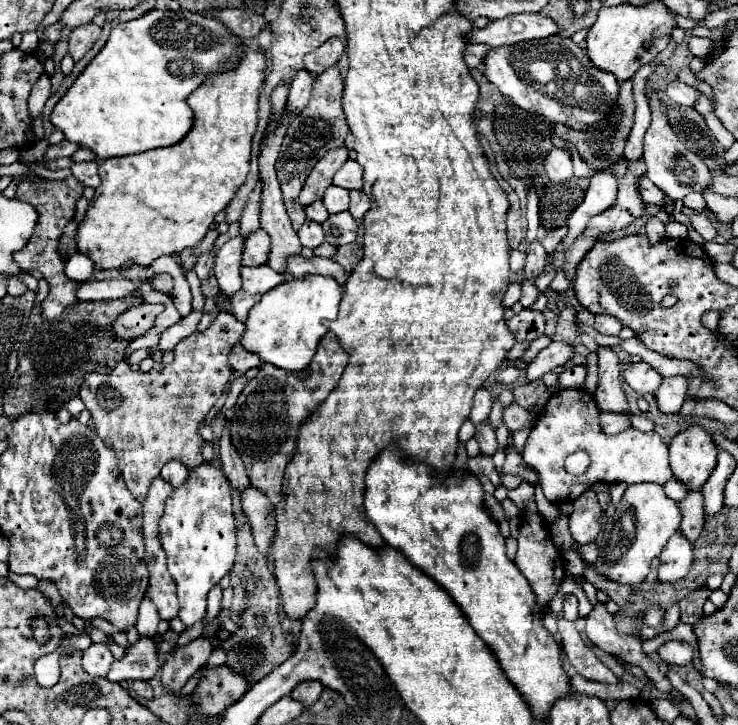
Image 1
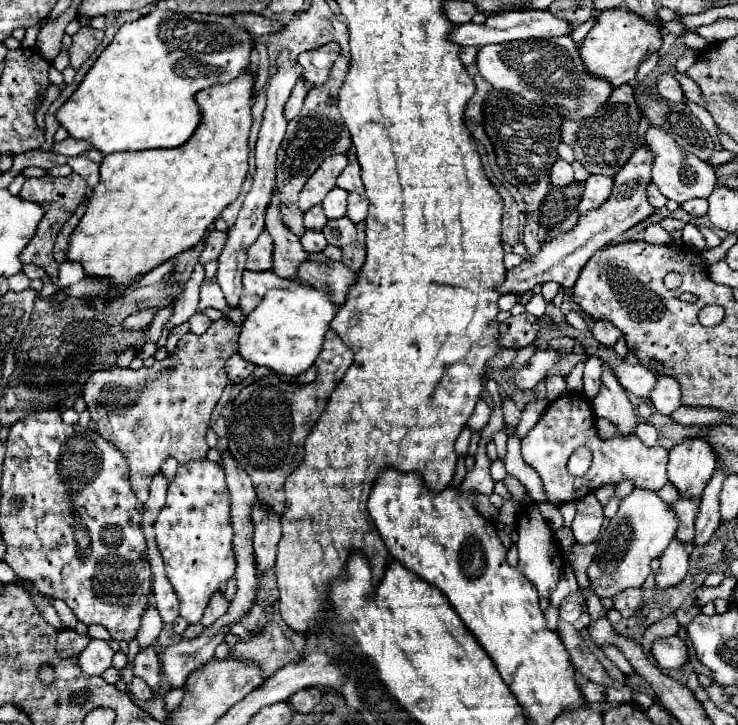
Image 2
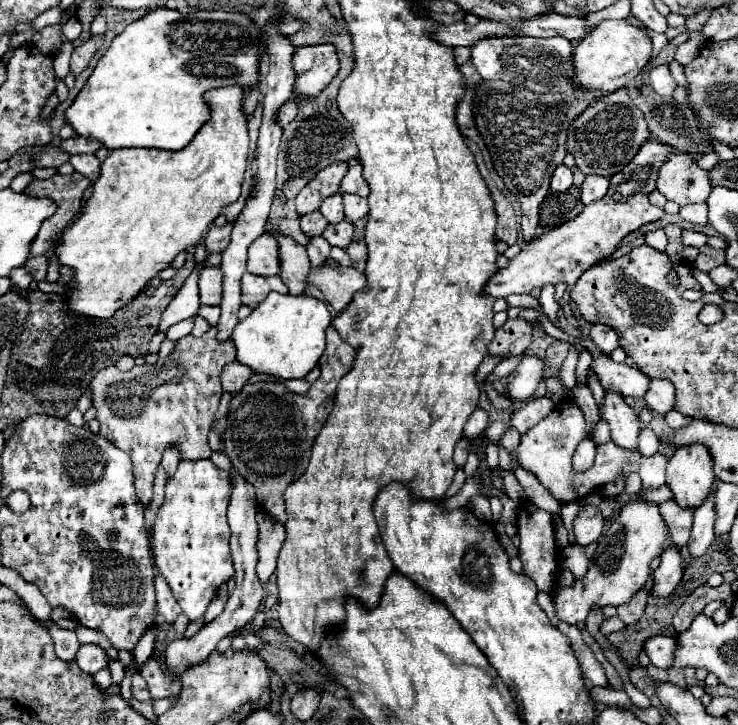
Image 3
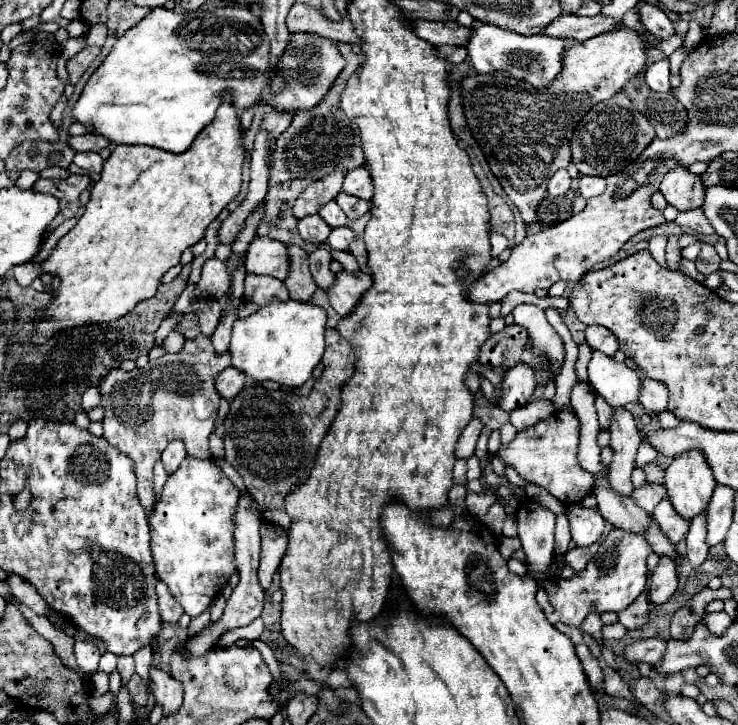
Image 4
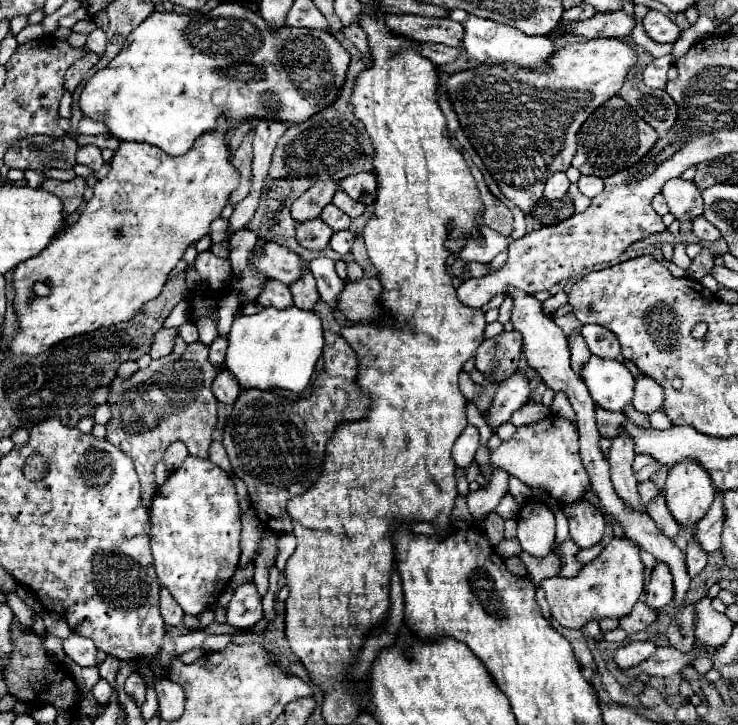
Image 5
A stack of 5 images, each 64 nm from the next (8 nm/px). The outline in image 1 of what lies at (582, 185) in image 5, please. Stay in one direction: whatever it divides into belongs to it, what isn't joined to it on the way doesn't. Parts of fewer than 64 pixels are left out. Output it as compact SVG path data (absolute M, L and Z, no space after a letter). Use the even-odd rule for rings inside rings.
M598 172L590 178L590 186L586 190L586 196L582 200L582 204L572 212L568 226L570 232L564 238L564 244L572 244L576 234L584 228L584 224L588 222L590 216L604 212L606 208L610 208L616 200L616 178L610 172Z

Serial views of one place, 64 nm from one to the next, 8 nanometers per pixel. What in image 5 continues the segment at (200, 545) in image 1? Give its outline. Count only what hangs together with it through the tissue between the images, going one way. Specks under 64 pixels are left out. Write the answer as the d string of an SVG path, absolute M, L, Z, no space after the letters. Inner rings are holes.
M188 456L154 494L150 506L150 550L160 584L170 590L186 614L198 616L206 606L214 604L226 590L240 560L240 514L232 478L210 460Z

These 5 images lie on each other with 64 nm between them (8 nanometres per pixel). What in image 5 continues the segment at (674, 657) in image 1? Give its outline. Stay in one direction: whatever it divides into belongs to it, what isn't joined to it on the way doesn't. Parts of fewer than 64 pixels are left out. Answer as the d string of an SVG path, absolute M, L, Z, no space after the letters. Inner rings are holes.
M630 642L630 644L624 644L616 650L614 664L618 664L618 668L632 668L634 664L640 664L642 660L646 660L654 652L656 652L654 644Z

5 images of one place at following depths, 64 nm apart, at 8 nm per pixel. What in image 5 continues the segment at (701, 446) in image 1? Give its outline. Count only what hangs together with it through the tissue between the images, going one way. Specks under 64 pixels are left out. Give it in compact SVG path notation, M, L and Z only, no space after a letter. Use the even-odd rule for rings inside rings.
M684 460L670 470L664 486L664 496L676 522L690 528L704 518L712 506L716 490L708 472L700 468L700 464Z

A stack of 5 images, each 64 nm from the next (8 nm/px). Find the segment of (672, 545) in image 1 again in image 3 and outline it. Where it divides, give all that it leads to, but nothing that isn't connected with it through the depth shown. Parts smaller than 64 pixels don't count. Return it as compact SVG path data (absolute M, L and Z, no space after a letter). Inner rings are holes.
M668 548L660 558L660 566L652 572L652 594L664 598L670 596L682 580L682 556L678 548Z

